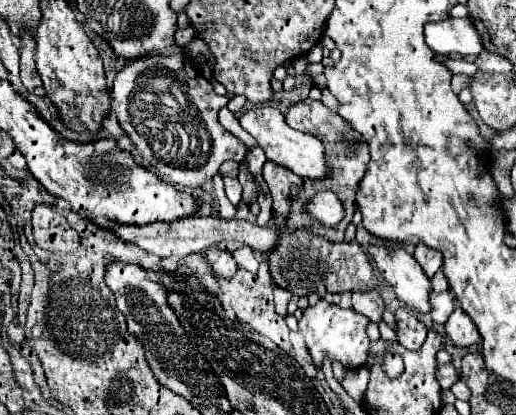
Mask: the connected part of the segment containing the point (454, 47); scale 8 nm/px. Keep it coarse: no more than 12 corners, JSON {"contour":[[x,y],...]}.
{"contour":[[469,18],[427,24],[437,54],[477,56],[481,38]]}

